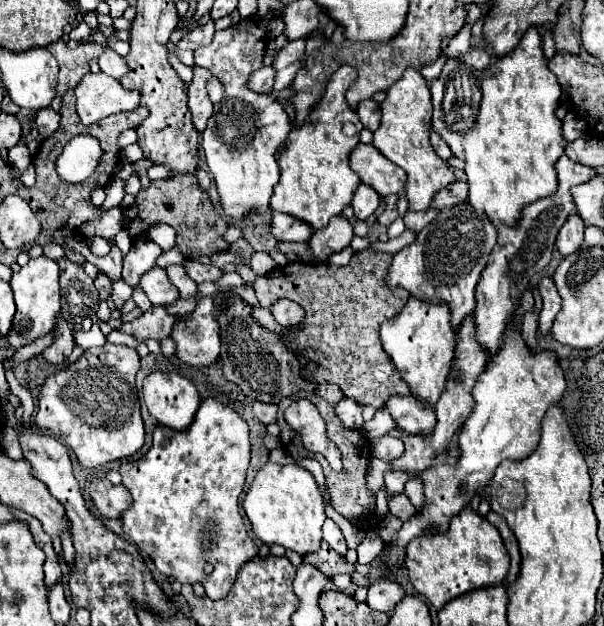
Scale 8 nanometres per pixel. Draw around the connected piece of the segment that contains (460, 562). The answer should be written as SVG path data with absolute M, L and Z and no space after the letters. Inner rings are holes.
M465 508L451 520L449 532L415 538L407 546L405 566L409 570L413 588L437 610L441 610L449 600L463 596L465 592L505 584L505 578L509 574L509 556L497 528L491 526L483 516L473 514L469 508Z

